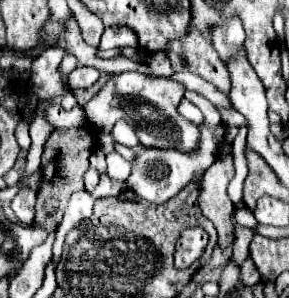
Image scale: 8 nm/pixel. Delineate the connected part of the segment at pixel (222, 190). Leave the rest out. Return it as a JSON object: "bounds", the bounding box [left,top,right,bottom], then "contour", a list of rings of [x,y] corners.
{"bounds":[198,155,234,247],"contour":[[[220,155],[218,161],[206,171],[202,179],[202,191],[198,197],[202,213],[214,223],[218,229],[218,245],[228,247],[232,243],[232,203],[226,195],[226,185],[234,177],[234,165],[230,155]]]}

